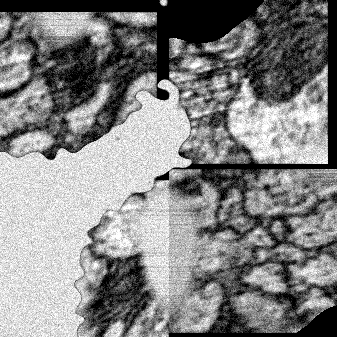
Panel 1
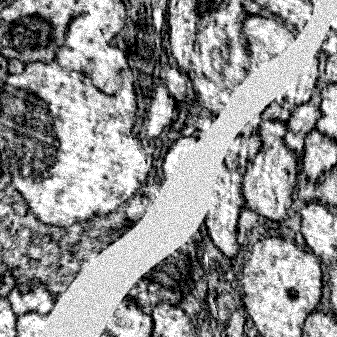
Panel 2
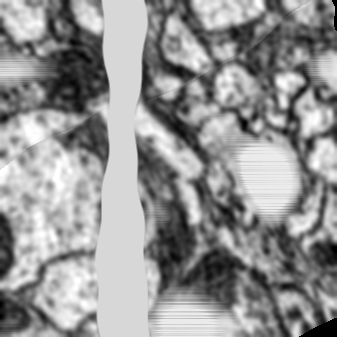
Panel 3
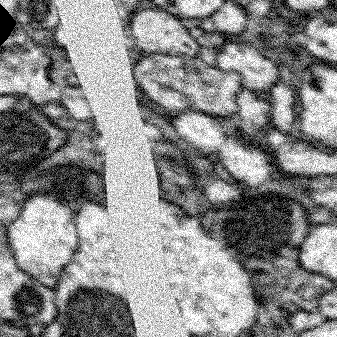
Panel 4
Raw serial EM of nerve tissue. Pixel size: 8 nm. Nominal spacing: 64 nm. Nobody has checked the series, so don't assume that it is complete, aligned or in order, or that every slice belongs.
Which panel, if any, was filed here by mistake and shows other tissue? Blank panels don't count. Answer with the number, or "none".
none

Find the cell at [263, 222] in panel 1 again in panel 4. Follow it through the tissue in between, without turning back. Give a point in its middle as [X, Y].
[207, 54]

